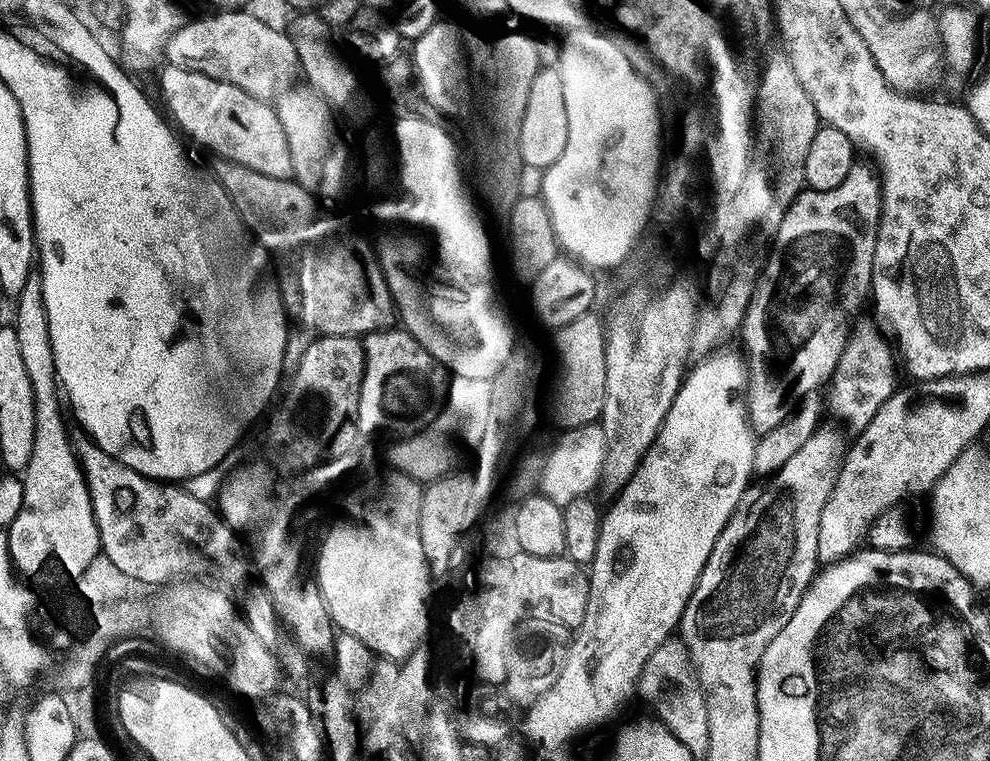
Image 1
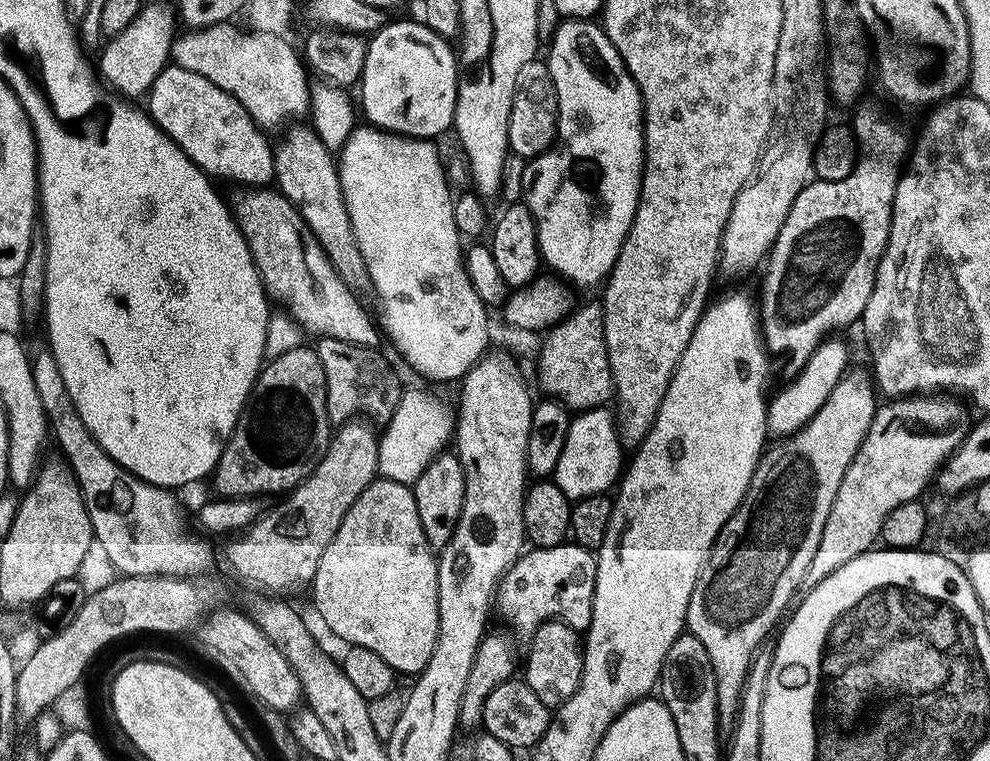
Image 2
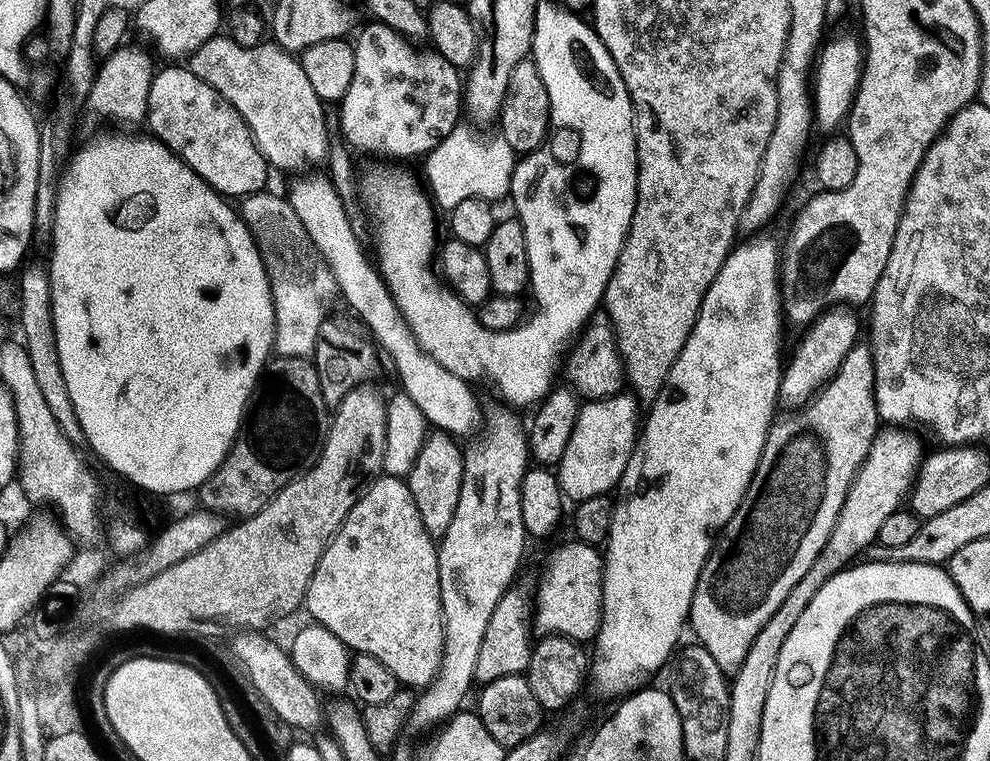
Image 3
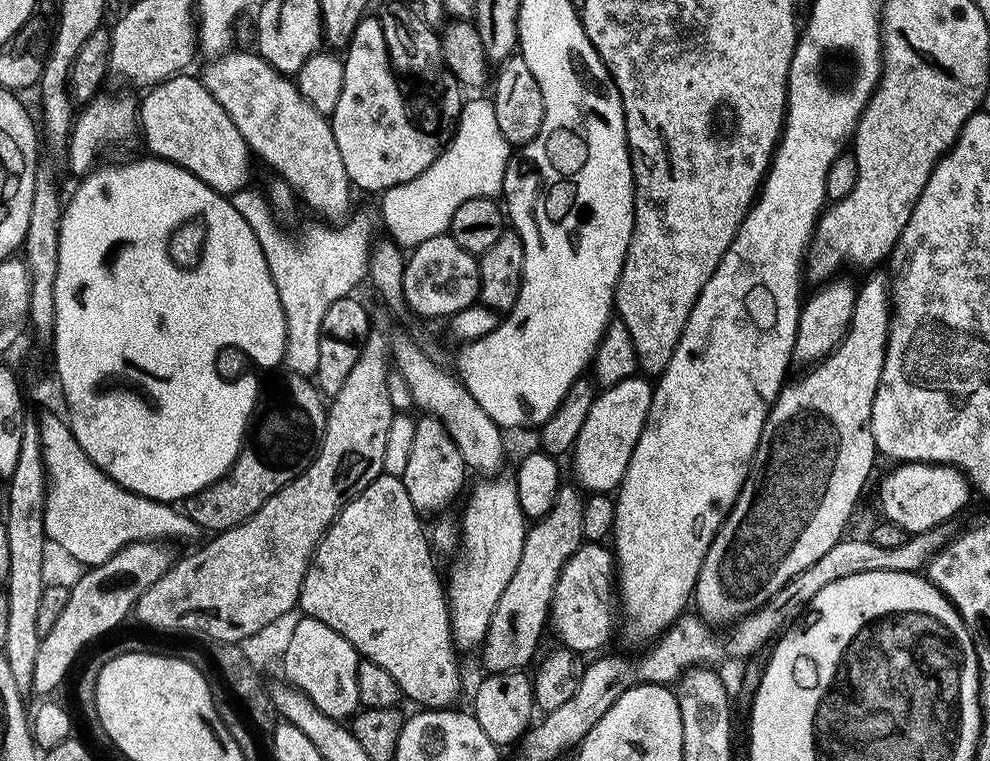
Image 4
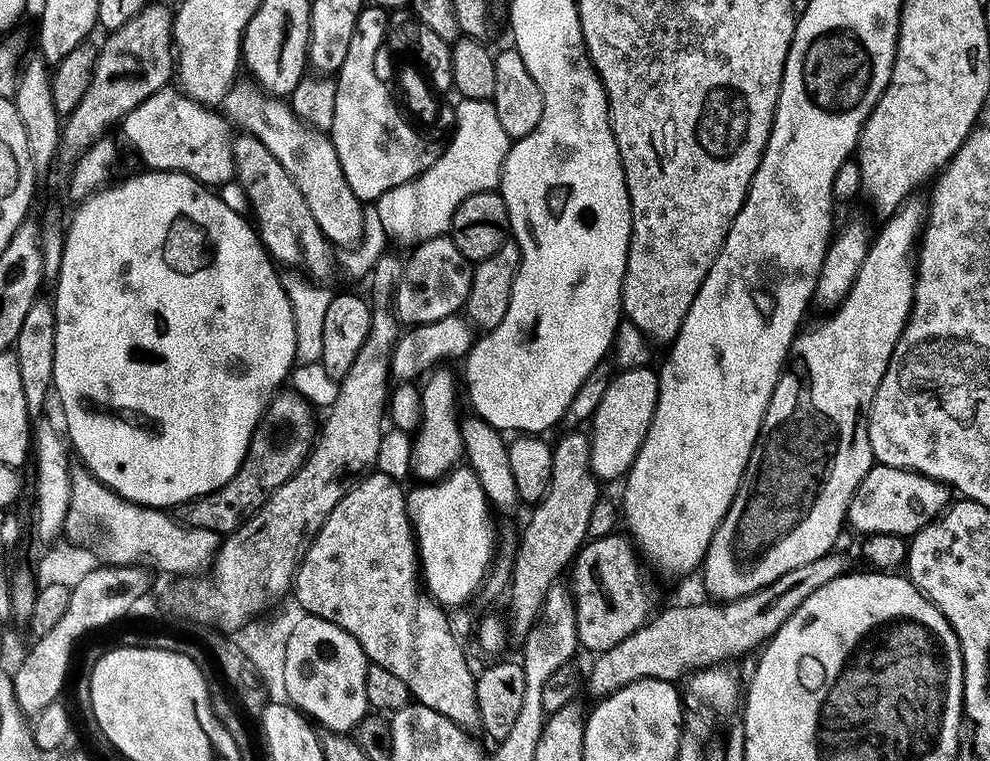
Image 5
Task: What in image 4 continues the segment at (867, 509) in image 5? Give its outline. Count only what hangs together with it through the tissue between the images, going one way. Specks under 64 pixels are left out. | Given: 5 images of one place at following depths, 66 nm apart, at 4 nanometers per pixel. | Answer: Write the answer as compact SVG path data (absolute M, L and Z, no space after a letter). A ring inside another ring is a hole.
M911 462L901 463L880 484L880 512L885 521L897 524L909 532L925 532L947 525L968 504L968 499L974 496L974 489L968 482L967 476L959 468L951 468L949 464L913 464Z

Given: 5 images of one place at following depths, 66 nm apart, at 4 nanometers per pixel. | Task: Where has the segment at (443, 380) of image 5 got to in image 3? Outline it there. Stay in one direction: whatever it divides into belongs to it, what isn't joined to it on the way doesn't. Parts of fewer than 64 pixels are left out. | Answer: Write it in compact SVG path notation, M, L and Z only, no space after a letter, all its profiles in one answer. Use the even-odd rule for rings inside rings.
M432 430L424 437L423 444L414 458L413 468L408 472L406 483L410 494L414 494L414 506L422 518L422 526L434 538L442 537L450 530L454 510L458 510L458 494L462 490L464 452L457 441L446 432Z

